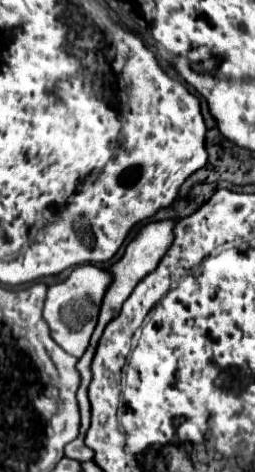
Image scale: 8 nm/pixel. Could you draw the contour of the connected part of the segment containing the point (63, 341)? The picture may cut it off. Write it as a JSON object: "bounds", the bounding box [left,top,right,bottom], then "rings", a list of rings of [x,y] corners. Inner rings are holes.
{"bounds":[43,265,111,357],"rings":[[[81,265],[77,267],[63,283],[51,285],[45,297],[45,307],[43,307],[43,319],[51,329],[53,341],[67,351],[73,357],[81,357],[85,353],[91,333],[97,325],[97,315],[99,307],[103,301],[103,295],[111,283],[111,277],[107,271],[97,269],[95,265]]]}

